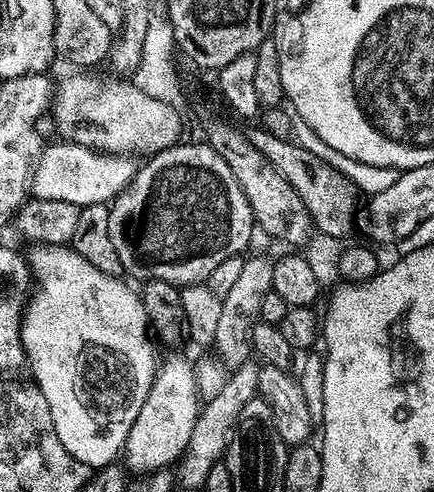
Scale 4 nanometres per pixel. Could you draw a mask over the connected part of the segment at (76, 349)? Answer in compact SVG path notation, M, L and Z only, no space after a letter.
M36 244L32 249L29 268L35 282L19 327L23 356L26 364L31 364L34 384L45 395L45 403L49 403L49 415L53 415L61 447L73 459L98 471L123 452L129 427L133 427L133 419L137 419L137 411L141 411L141 403L145 403L145 395L149 395L155 382L157 345L149 332L143 298L126 285L126 280L97 271L93 263L85 263L75 249L65 245Z

